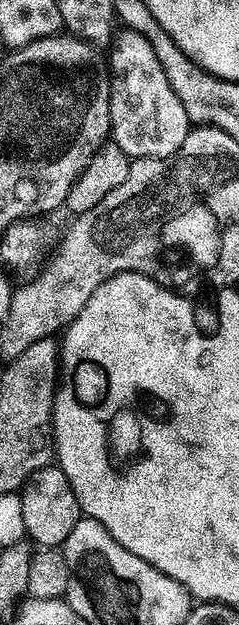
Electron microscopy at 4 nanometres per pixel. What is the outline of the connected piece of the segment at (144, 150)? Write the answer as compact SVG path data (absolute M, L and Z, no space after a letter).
M127 27L121 28L121 33L117 32L111 38L110 48L107 50L108 62L106 68L110 74L110 123L112 124L111 140L118 146L122 147L122 151L130 159L137 157L169 157L178 151L178 147L182 147L182 143L186 139L190 122L186 115L186 109L182 107L182 103L178 100L178 95L174 95L174 89L170 87L170 79L166 79L166 71L162 71L162 63L158 63L158 55L154 55L154 47L148 40L138 31Z

